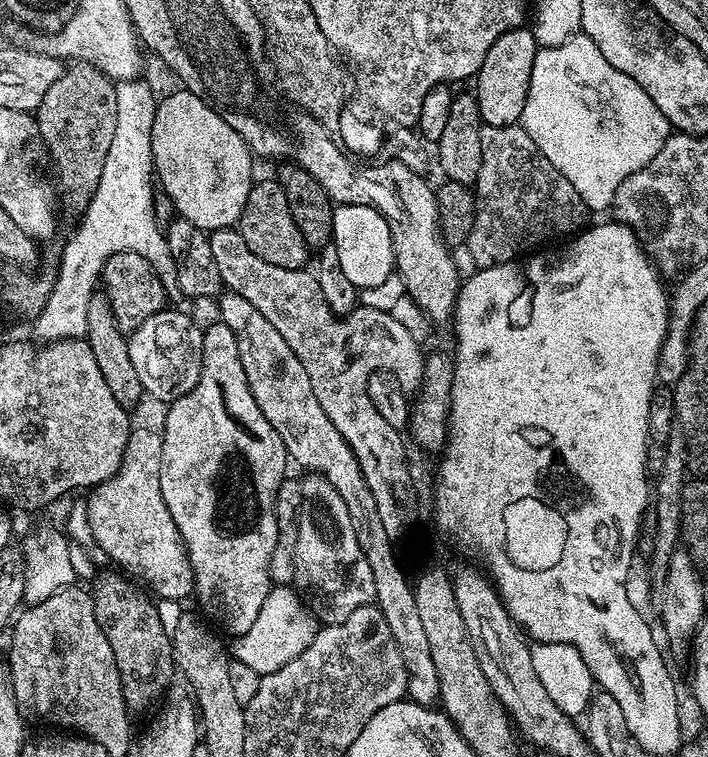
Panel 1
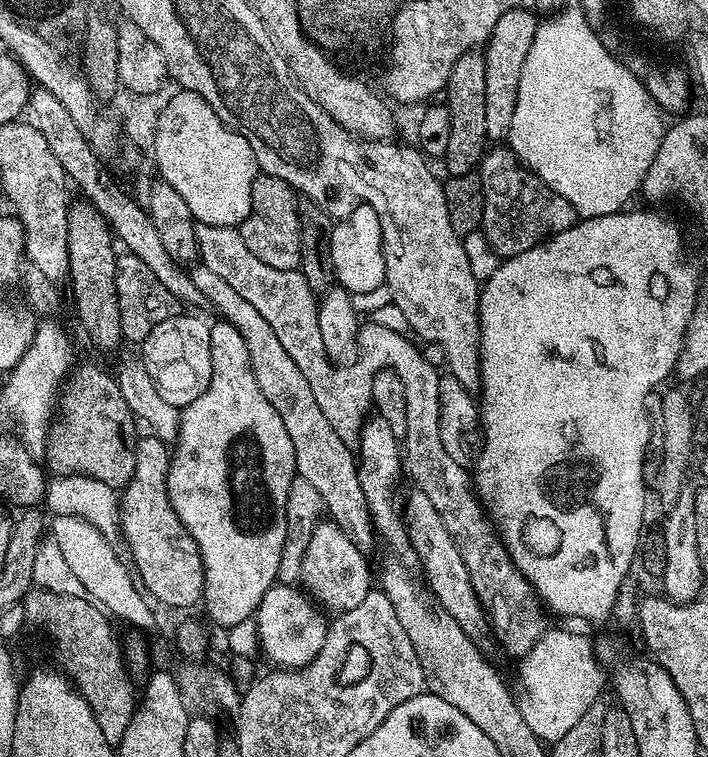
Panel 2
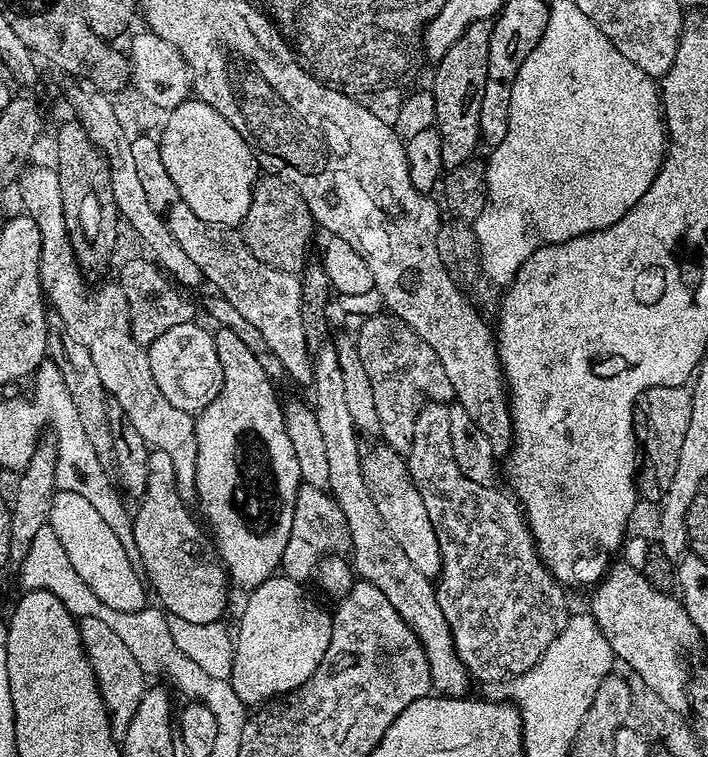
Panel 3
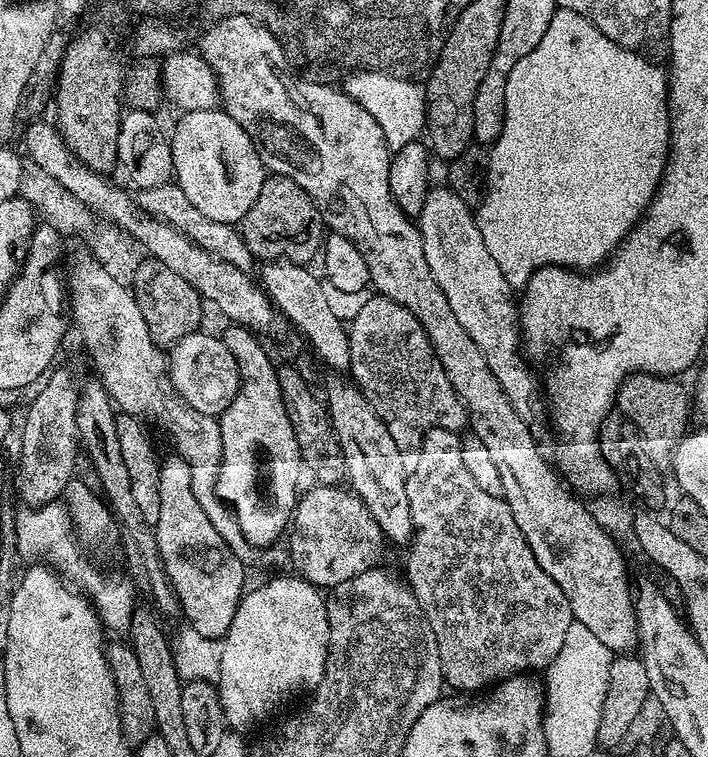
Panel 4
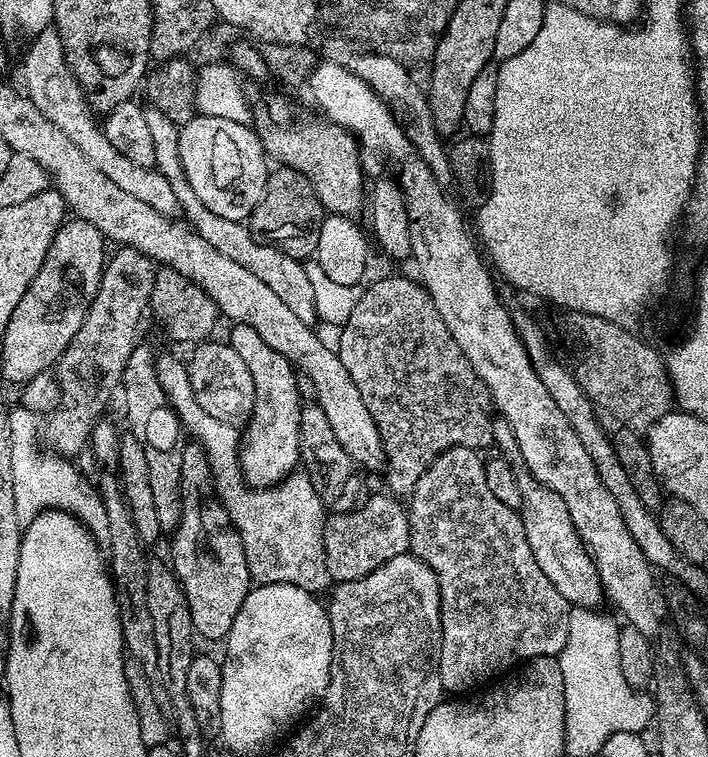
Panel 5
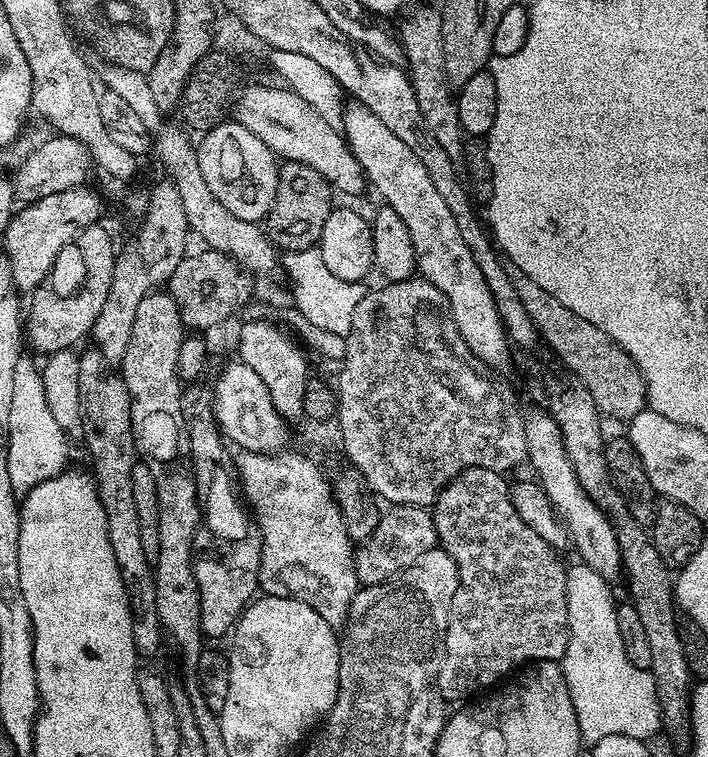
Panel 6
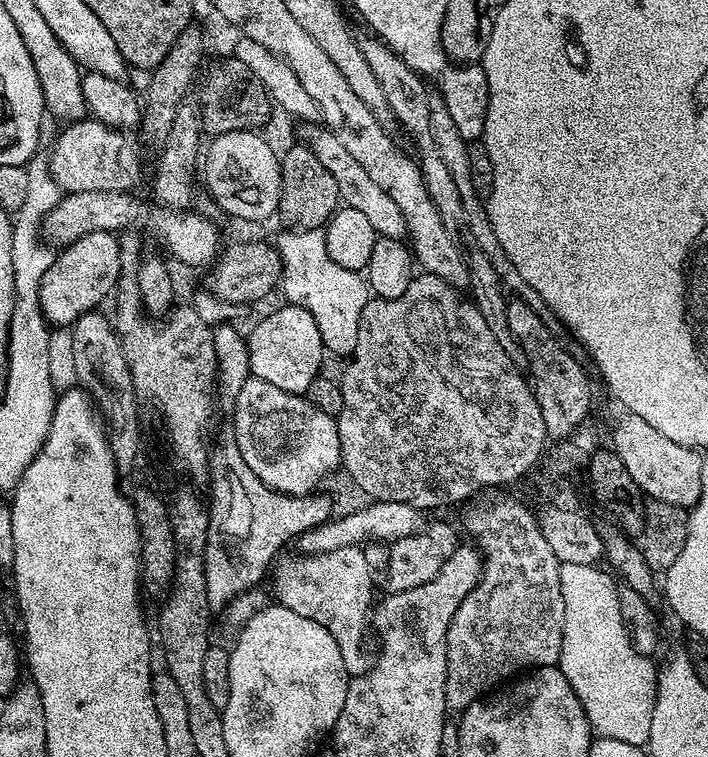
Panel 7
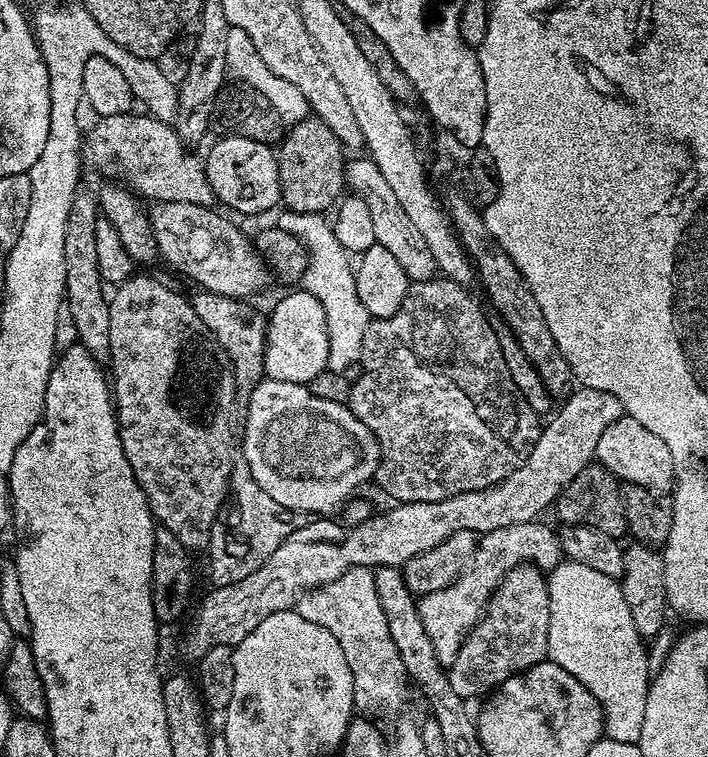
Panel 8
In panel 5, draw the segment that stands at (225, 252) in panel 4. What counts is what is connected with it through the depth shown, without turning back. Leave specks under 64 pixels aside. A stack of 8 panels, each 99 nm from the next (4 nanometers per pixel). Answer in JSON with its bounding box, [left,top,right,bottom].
[23,26,182,218]

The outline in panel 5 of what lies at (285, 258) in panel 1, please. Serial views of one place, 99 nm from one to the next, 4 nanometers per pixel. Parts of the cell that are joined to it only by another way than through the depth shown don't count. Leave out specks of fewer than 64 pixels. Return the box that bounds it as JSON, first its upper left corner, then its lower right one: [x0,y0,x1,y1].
[250,166,326,258]

